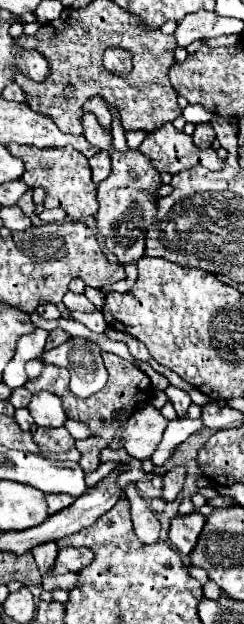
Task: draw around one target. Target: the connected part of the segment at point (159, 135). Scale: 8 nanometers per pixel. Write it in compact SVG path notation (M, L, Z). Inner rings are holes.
M164 124L150 132L138 146L138 152L142 152L158 172L168 174L190 170L194 166L204 166L208 170L224 168L224 160L218 158L216 150L206 148L200 152L200 148L192 144L192 138L172 124Z

